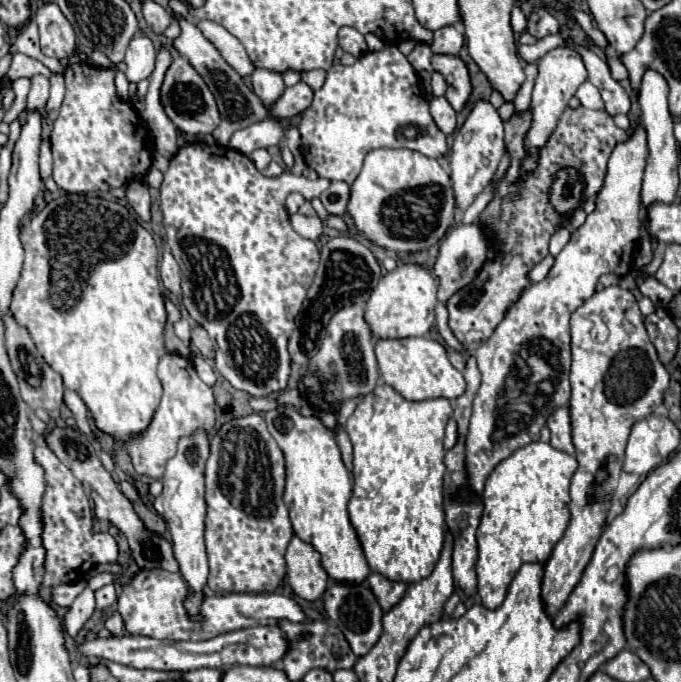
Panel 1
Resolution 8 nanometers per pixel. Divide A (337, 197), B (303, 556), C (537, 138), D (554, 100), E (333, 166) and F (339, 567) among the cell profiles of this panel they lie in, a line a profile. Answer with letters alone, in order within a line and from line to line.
A
B
C D
E
F

